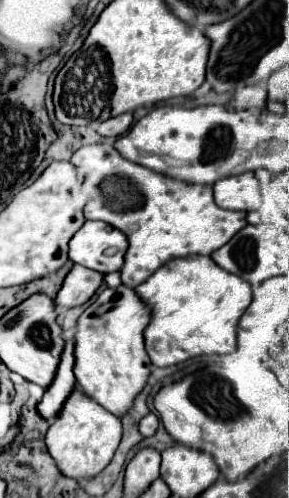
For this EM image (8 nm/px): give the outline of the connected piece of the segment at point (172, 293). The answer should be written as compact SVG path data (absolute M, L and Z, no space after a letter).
M211 256L169 260L135 290L153 308L153 320L145 330L145 342L155 366L179 364L201 354L233 352L239 318L251 304L251 286L247 280L219 268Z

